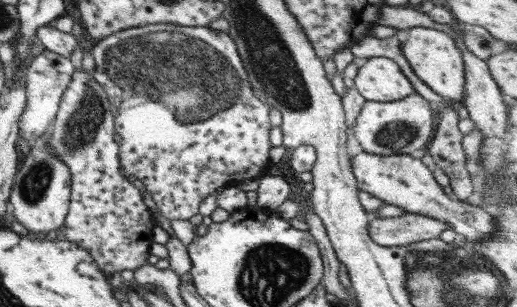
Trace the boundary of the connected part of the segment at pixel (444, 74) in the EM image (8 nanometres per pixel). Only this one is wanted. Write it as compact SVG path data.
M412 27L402 36L401 52L415 77L439 96L460 104L464 95L462 55L454 45L454 39L446 32L426 27Z

